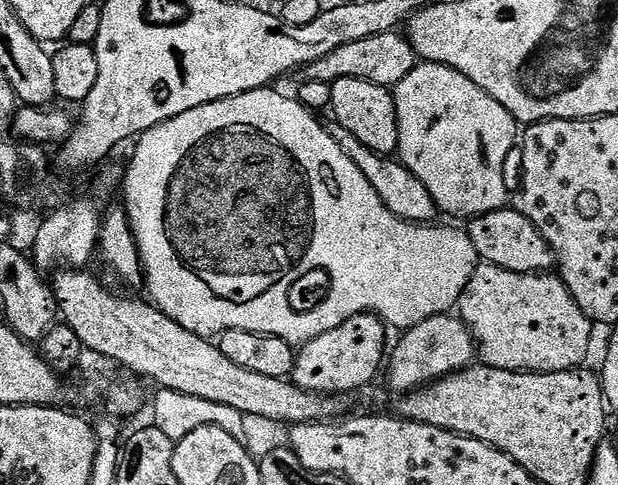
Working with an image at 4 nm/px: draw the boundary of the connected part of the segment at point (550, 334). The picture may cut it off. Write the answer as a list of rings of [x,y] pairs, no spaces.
[[[479,264],[460,295],[456,313],[474,336],[477,360],[504,371],[555,373],[579,368],[594,337],[590,317],[580,311],[562,278],[550,271],[517,273]]]

